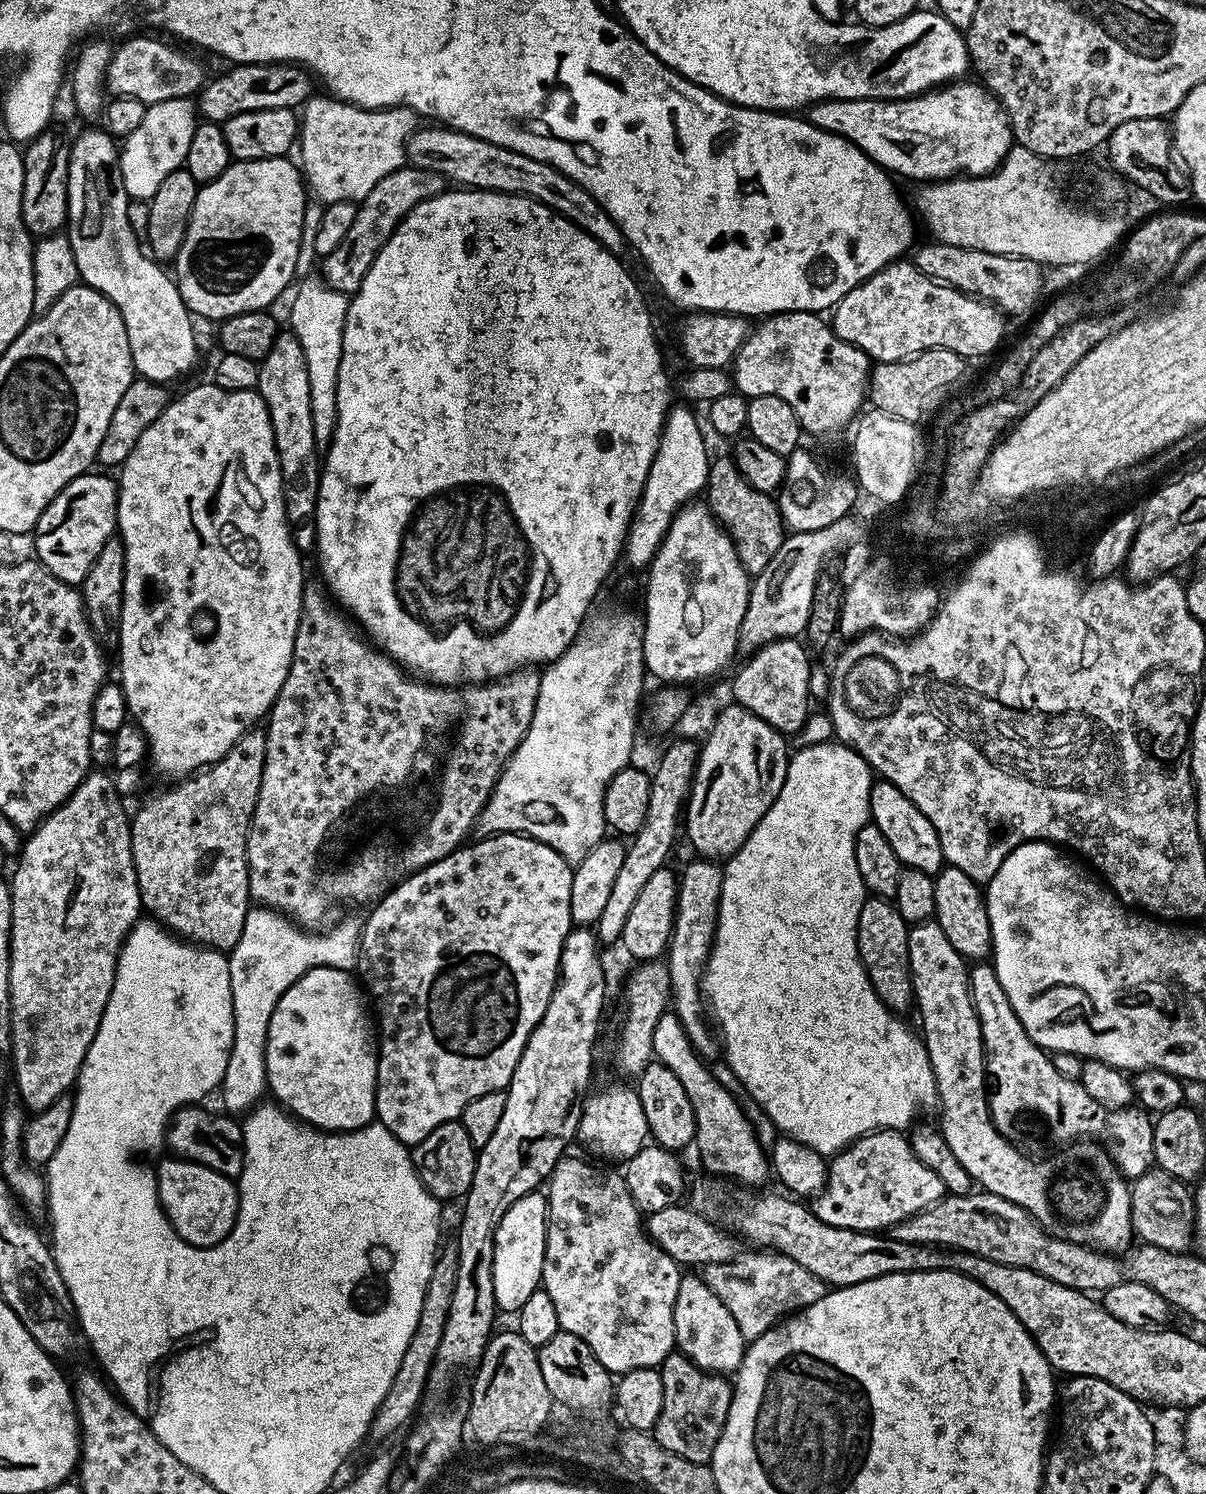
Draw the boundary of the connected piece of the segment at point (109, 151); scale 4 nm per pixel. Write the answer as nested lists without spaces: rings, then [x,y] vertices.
[[[90,126],[87,128],[90,128],[82,133],[80,133],[76,140],[75,138],[71,141],[70,144],[70,150],[71,150],[71,156],[70,156],[70,170],[68,171],[68,176],[67,176],[67,206],[68,206],[68,222],[66,225],[66,235],[70,241],[71,244],[71,248],[74,252],[74,258],[76,260],[76,264],[77,264],[77,270],[78,270],[78,274],[79,274],[79,279],[87,284],[88,287],[90,288],[94,288],[96,290],[98,290],[100,293],[102,293],[105,297],[107,297],[107,299],[109,301],[111,301],[111,303],[113,305],[115,305],[115,307],[119,310],[119,313],[122,314],[122,318],[123,318],[123,324],[126,326],[126,330],[127,330],[127,338],[130,339],[130,350],[131,350],[131,358],[132,358],[132,364],[133,364],[133,369],[135,370],[135,373],[139,376],[142,377],[143,379],[146,380],[152,380],[156,383],[163,383],[163,384],[170,384],[170,381],[176,379],[179,375],[182,376],[186,373],[188,373],[194,366],[195,362],[196,362],[196,356],[198,354],[198,350],[196,348],[196,336],[194,334],[194,326],[192,323],[194,323],[193,317],[191,315],[191,312],[188,310],[188,308],[185,306],[185,302],[184,300],[181,298],[181,294],[180,294],[180,288],[177,287],[175,279],[168,273],[168,275],[161,269],[163,268],[157,261],[153,260],[152,257],[150,257],[149,255],[147,255],[147,253],[145,252],[145,249],[141,246],[140,243],[140,239],[137,237],[137,235],[135,234],[133,227],[130,226],[130,220],[129,220],[129,206],[131,204],[131,196],[129,196],[128,194],[126,194],[126,188],[125,188],[125,182],[123,182],[122,180],[122,170],[121,170],[121,164],[120,164],[120,154],[119,154],[119,145],[117,144],[117,141],[115,140],[115,137],[112,136],[112,134],[108,131],[106,131],[105,129],[102,129],[101,127],[97,128],[92,128],[92,127],[96,127],[96,126]]]

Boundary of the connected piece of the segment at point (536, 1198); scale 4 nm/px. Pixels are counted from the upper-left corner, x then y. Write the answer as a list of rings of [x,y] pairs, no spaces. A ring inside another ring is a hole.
[[[537,1190],[518,1198],[502,1222],[494,1238],[494,1298],[501,1313],[519,1313],[520,1307],[541,1287],[544,1278],[544,1247],[548,1229],[548,1197]]]

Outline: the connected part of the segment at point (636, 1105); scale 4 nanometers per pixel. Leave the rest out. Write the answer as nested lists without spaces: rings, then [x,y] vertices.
[[[610,1086],[600,1094],[591,1093],[584,1102],[580,1116],[576,1140],[578,1144],[594,1156],[621,1158],[626,1162],[645,1147],[649,1139],[649,1126],[642,1111],[641,1099],[633,1087]]]

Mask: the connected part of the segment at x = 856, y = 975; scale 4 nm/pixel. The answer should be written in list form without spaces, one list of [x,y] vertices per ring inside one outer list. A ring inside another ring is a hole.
[[[839,742],[801,747],[791,753],[786,770],[786,782],[782,782],[782,790],[774,806],[766,810],[762,822],[758,822],[750,838],[746,838],[742,847],[733,856],[728,857],[723,865],[724,881],[716,923],[716,937],[702,977],[702,991],[706,997],[707,1007],[714,1020],[716,1015],[716,1020],[720,1023],[718,1032],[722,1037],[722,1060],[728,1063],[728,1068],[736,1075],[737,1082],[752,1095],[753,1102],[768,1115],[769,1122],[780,1131],[777,1133],[783,1134],[789,1140],[797,1140],[810,1146],[810,1150],[825,1158],[835,1156],[853,1144],[859,1136],[865,1136],[867,1132],[878,1132],[881,1128],[907,1129],[917,1119],[915,1116],[919,1114],[920,1108],[926,1107],[927,1104],[935,1105],[938,1100],[936,1079],[923,1039],[917,1033],[915,1036],[900,1021],[903,1019],[879,1000],[866,974],[864,964],[860,961],[856,945],[856,913],[864,905],[866,889],[862,882],[862,874],[858,874],[854,846],[858,830],[862,830],[862,826],[869,823],[872,814],[870,794],[873,783],[874,773],[864,759],[852,748]]]

